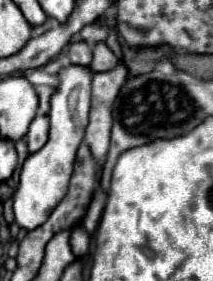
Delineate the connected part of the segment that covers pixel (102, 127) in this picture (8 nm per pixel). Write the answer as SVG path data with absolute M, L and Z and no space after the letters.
M118 61L118 65L110 71L92 75L92 109L84 141L88 143L98 167L104 165L108 153L112 129L112 103L126 79L128 67L124 65L124 61Z

